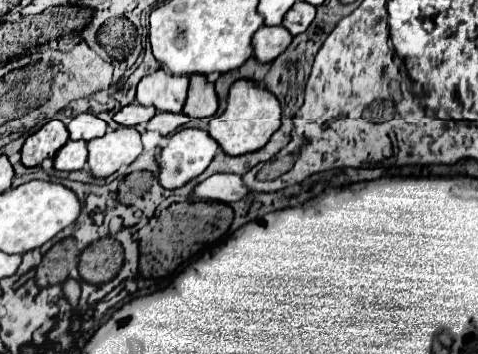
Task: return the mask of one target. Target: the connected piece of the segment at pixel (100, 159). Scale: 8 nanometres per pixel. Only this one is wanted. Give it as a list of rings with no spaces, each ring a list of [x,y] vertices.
[[[119,127],[115,131],[89,141],[89,169],[95,177],[107,177],[119,167],[131,165],[143,151],[141,133],[135,127]]]

